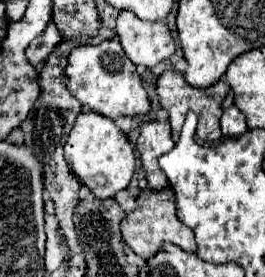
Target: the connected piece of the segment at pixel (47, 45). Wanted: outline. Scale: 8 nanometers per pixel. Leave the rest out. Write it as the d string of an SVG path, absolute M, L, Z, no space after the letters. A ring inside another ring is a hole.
M49 22L47 30L45 30L37 40L33 40L33 44L27 48L27 58L29 58L29 62L39 68L39 66L49 58L49 54L53 52L53 48L55 48L59 42L61 42L61 32L57 30L57 26L55 26L53 22Z

